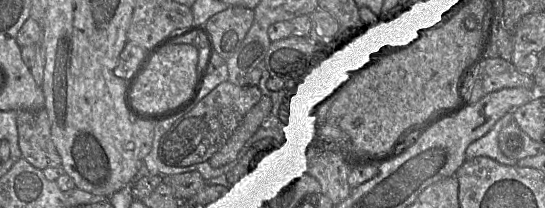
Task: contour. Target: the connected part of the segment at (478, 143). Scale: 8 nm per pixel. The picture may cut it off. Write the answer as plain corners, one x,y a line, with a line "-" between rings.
508,112
484,136
472,142
465,151
466,160
485,156
503,165
516,165
517,160
506,157
498,146
499,132
511,121
513,121
513,115
512,112

